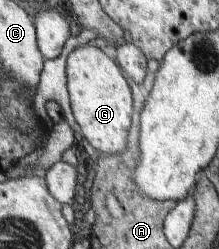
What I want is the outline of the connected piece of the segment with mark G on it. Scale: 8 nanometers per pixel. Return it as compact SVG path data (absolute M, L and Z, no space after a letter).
M84 44L69 55L67 74L72 109L84 138L100 155L114 155L124 151L134 100L131 86L117 62L106 49Z

